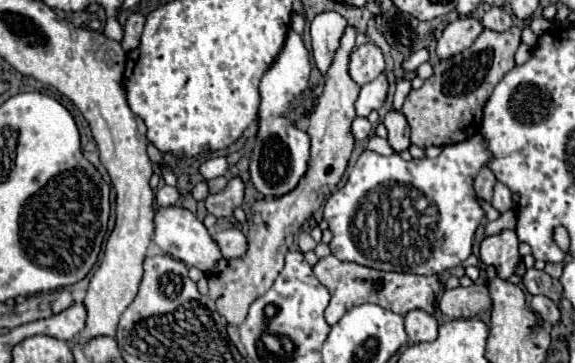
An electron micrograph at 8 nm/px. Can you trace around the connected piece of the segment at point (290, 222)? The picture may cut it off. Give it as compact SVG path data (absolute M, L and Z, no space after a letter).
M346 26L344 36L340 38L340 48L336 50L332 64L326 72L324 90L320 94L318 106L310 114L308 136L312 140L310 148L310 170L300 180L298 188L282 198L264 198L252 204L252 218L248 220L248 252L244 258L222 260L214 272L208 272L210 298L214 300L218 312L226 318L226 322L240 326L248 314L248 306L262 296L276 280L276 276L284 268L284 256L298 236L302 224L314 216L326 202L326 198L336 190L354 148L354 138L350 134L350 124L354 120L354 102L358 98L360 86L348 76L348 60L350 52L356 46L356 28Z

